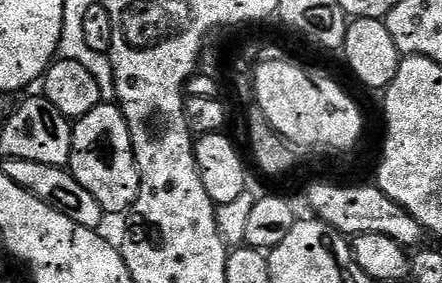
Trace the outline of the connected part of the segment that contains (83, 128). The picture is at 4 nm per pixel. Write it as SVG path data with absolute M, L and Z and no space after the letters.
M103 102L73 124L73 141L69 155L68 171L94 197L107 214L128 213L141 189L141 175L133 149L129 124L120 107L113 102Z

